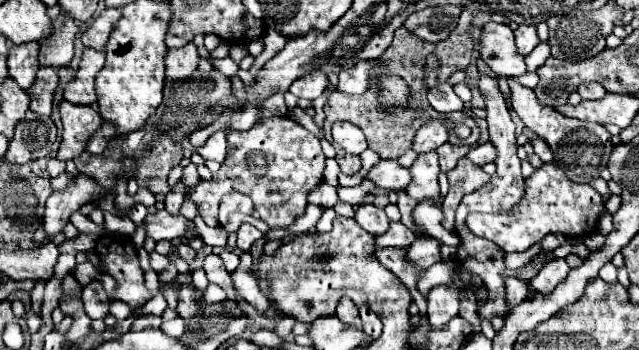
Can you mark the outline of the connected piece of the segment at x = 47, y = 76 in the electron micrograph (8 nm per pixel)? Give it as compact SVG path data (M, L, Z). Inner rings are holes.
M41 66L35 82L27 90L29 96L31 96L31 110L35 114L39 114L39 116L49 116L51 114L53 94L55 94L57 86L59 86L59 76L57 76L55 68Z

